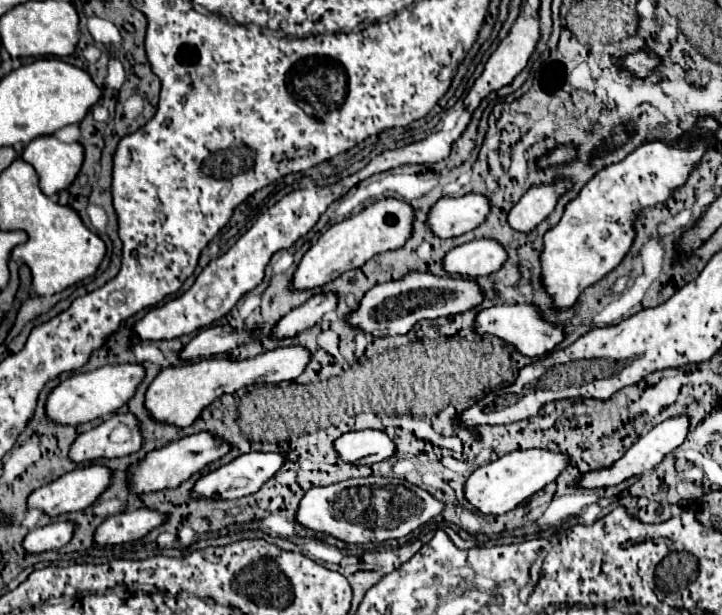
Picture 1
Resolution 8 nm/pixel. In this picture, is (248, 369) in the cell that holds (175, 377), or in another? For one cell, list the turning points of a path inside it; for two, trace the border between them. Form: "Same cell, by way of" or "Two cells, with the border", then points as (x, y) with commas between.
Same cell, by way of (213, 376)

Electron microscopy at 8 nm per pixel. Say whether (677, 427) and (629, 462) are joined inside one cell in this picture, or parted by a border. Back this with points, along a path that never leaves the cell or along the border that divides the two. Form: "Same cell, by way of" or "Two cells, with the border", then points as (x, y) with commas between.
Same cell, by way of (653, 445)

